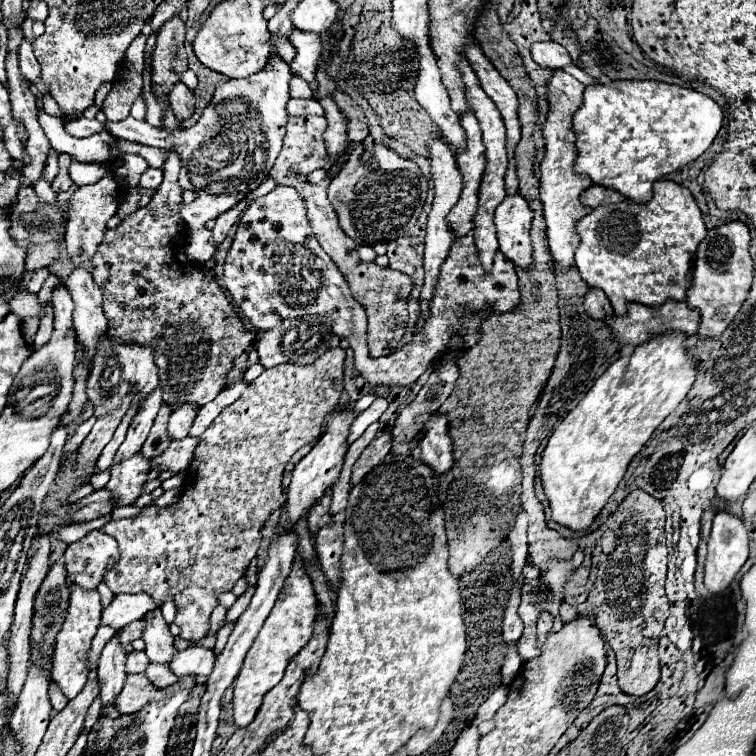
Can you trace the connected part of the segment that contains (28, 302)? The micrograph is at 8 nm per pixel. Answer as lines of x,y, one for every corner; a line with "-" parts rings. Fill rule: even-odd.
22,288
20,294
16,294
14,300
10,302
10,312
14,312
20,318
40,316
42,310
44,310
44,306
38,304
38,296
36,294
30,294
26,288

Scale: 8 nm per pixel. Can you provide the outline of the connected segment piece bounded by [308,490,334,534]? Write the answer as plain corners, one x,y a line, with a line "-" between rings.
330,490
326,492
326,496
320,500
322,504
316,504
312,510
310,510
310,516
308,516
308,526
310,526
310,532
316,534
322,526
328,526
334,518
330,516
328,508
330,508

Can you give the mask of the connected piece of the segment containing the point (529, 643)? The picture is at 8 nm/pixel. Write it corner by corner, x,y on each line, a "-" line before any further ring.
576,552
572,560
566,560
566,562
558,562
558,560
550,560
550,568
546,574
540,576
540,580
536,582
526,582
524,588
522,588
522,602
520,602
520,608
518,608
518,616
522,618
524,622
524,634
520,638
520,658
522,662
526,660
532,660
532,658
538,658
540,654
540,648
534,648
534,642
536,642
536,620
540,616
542,610
550,610
554,614
554,626
556,628
562,628
562,620
560,620
560,604
562,604
562,592
564,592
564,584
568,580
568,576
582,564
584,560
584,554
582,552

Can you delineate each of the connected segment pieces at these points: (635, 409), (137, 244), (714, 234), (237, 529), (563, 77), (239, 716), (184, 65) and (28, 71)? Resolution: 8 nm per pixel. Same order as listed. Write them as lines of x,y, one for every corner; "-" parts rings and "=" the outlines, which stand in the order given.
666,332
654,336
644,344
636,346
630,356
618,358
590,388
590,392
580,400
580,404
562,420
562,424
552,432
540,460
540,478
544,494
550,504
550,516
556,524
566,526
572,532
586,530
602,512
620,480
624,478
628,464
650,440
652,432
670,416
676,406
684,400
694,384
696,368
684,348
686,336
=
168,152
168,160
162,170
164,182
152,196
150,204
126,216
114,230
106,230
102,244
90,258
90,266
86,262
86,270
90,270
94,282
102,288
104,316
110,322
110,340
120,344
150,344
160,372
164,404
168,404
172,412
184,404
192,404
198,410
226,388
226,376
232,362
252,344
254,332
250,332
250,328
242,322
216,278
206,276
200,264
196,266
186,258
186,222
180,216
184,190
178,184
180,156
176,152
=
730,222
720,228
708,230
700,242
694,262
694,282
688,288
688,308
700,312
698,336
700,340
716,340
742,308
752,284
752,258
750,258
750,232
742,222
=
336,348
308,366
282,364
268,368
234,404
226,406
200,436
180,502
164,508
148,506
138,518
110,520
100,528
116,538
120,548
120,562
106,572
106,586
114,594
146,592
156,602
172,598
178,608
174,622
182,630
180,636
190,642
200,642
210,630
210,614
218,606
218,596
232,590
246,574
250,560
260,548
260,530
266,518
282,506
282,474
286,464
296,450
322,434
326,416
336,408
344,388
344,360
346,352
=
556,70
548,82
550,112
544,124
546,156
544,156
544,162
540,164
540,170
542,170
540,200
544,204
544,220
546,220
546,236
548,236
550,254
554,262
558,262
560,266
574,264
574,250
580,242
580,236
576,232
576,222
582,220
582,216
586,214
580,202
580,194
592,186
590,178
574,174
574,162
576,162
578,150
574,146
576,136
570,132
570,124
572,124
572,114
578,110
578,104
582,104
582,92
584,92
584,86
570,74
564,74
564,70
=
296,554
292,562
292,570
278,594
278,600
270,616
266,618
266,624
258,632
254,644
250,646
238,678
234,680
234,722
238,726
246,726
254,720
266,692
270,692
282,680
290,660
308,644
314,632
316,616
318,616
318,598
312,580
306,572
306,564
302,556
=
174,18
164,24
158,34
156,50
152,56
152,94
158,98
154,88
170,92
180,82
182,72
188,70
188,58
184,52
184,22
=
24,40
22,44
20,44
20,70
22,70
22,74
40,90
40,94
50,94
50,90
42,84
42,78
40,78
40,64
38,64
38,60
34,58
34,54
32,54
32,46
30,46
30,42
28,40

